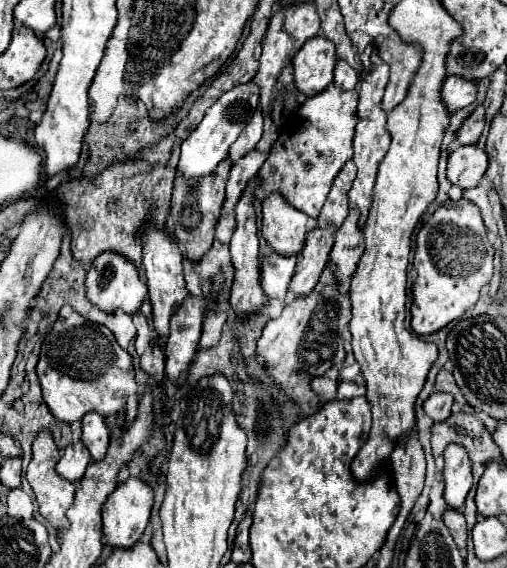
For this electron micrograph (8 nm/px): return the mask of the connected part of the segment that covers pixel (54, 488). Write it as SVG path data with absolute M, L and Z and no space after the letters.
M40 433L40 437L36 437L34 445L32 445L32 461L28 465L26 471L26 479L36 495L38 501L38 511L40 515L56 529L68 529L68 519L66 519L66 509L72 505L74 501L74 483L64 481L58 473L56 473L56 461L60 459L60 451L56 449L52 435L50 433Z

